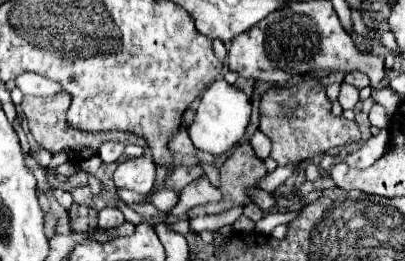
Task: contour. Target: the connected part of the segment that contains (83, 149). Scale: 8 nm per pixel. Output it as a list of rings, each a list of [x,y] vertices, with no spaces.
[[[60,92],[56,96],[48,96],[48,98],[38,98],[38,96],[24,96],[22,100],[22,112],[28,120],[28,128],[34,136],[34,140],[46,148],[48,152],[56,154],[60,150],[64,152],[72,152],[70,158],[80,158],[80,160],[70,160],[72,164],[80,164],[82,160],[94,156],[98,152],[98,148],[104,144],[104,142],[110,142],[110,140],[116,140],[116,142],[122,142],[122,144],[138,144],[138,146],[146,146],[146,142],[140,136],[129,131],[109,131],[109,132],[82,132],[76,130],[76,128],[70,128],[70,124],[66,124],[66,112],[68,112],[68,106],[70,106],[70,96],[68,92]]]

